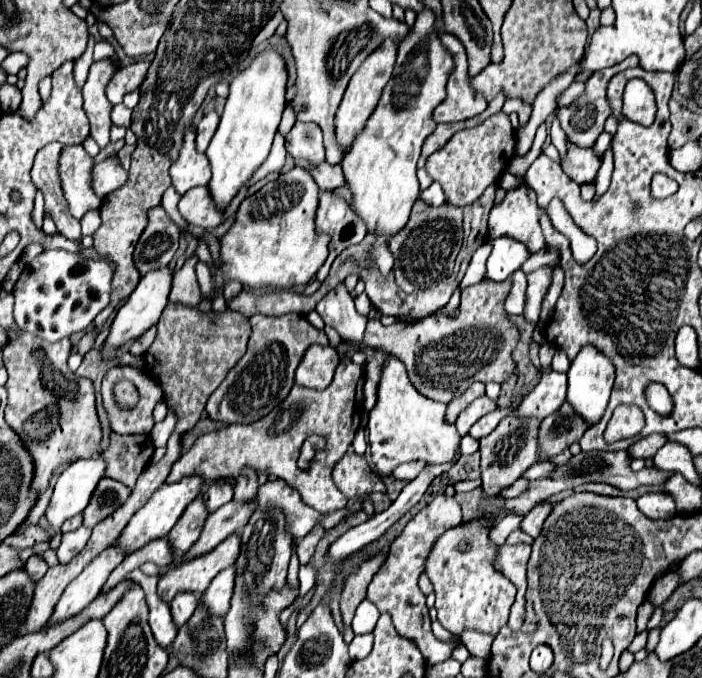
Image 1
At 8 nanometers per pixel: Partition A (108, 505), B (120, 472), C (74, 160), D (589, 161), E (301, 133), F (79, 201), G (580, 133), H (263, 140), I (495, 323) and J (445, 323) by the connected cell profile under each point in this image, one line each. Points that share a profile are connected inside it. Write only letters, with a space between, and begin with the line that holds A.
A
B
C F
D
E
G
H
I J

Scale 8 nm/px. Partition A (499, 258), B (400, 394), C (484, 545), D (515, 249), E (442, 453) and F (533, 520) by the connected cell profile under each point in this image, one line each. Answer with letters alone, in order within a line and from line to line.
A D
B E
C
F

